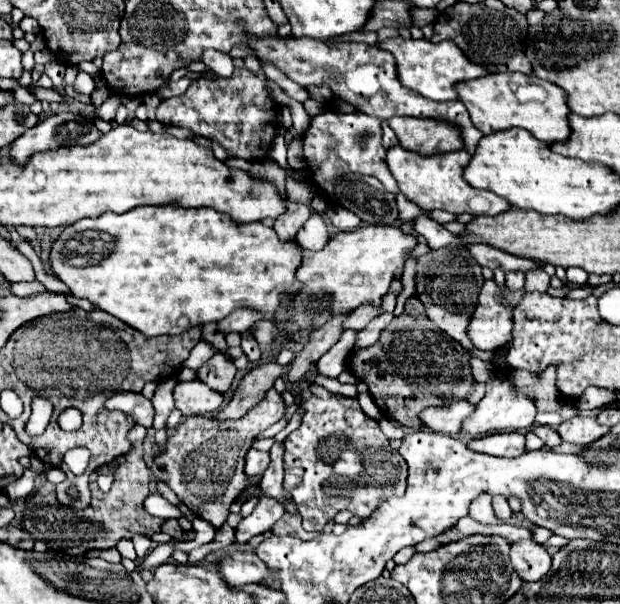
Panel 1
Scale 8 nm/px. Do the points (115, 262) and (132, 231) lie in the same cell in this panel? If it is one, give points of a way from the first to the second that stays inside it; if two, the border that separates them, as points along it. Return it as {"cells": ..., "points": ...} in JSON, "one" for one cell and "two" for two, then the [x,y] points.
{"cells":"one","points":[[126,247]]}

